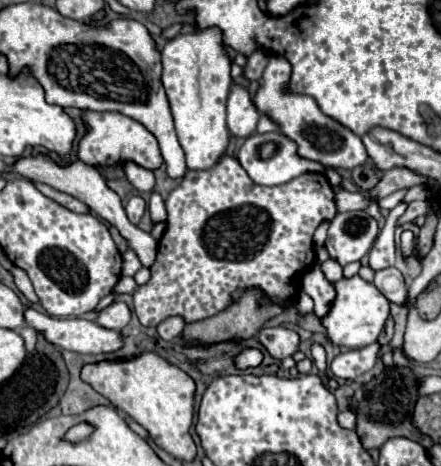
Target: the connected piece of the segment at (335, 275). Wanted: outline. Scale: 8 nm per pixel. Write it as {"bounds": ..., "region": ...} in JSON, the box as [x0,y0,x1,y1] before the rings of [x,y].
{"bounds":[321,258,343,282],"region":[[[331,258],[321,264],[321,270],[325,272],[325,278],[327,278],[329,282],[339,282],[339,280],[343,278],[343,268],[337,266],[337,262],[333,262]]]}

